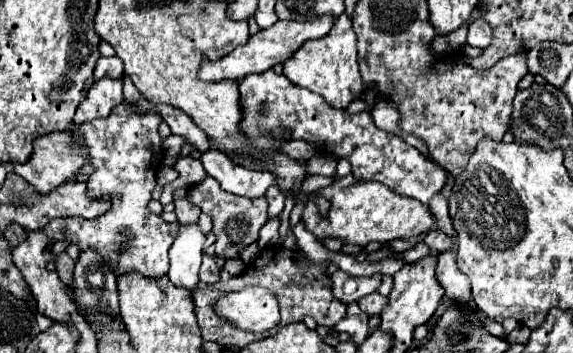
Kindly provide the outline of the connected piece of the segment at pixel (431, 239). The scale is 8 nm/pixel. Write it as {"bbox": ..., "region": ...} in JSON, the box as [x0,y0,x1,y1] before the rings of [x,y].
{"bbox":[424,229,452,255],"region":[[[432,229],[432,231],[424,237],[424,243],[430,247],[430,251],[432,251],[434,255],[438,255],[438,253],[442,253],[444,249],[450,249],[450,247],[452,247],[452,239],[450,239],[446,233],[438,231],[438,229]]]}

